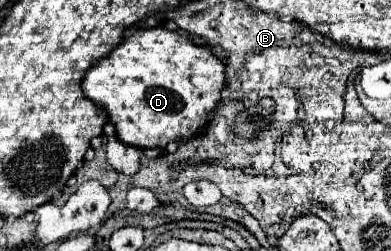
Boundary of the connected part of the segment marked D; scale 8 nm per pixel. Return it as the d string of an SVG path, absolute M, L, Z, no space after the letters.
M139 28L129 38L125 38L109 56L101 58L95 66L89 68L81 84L83 94L105 108L109 120L117 130L117 138L123 144L135 148L153 148L167 146L173 140L193 136L205 122L209 112L215 110L221 100L221 90L225 88L225 66L219 58L213 56L209 46L193 44L189 36L167 30L167 28Z

